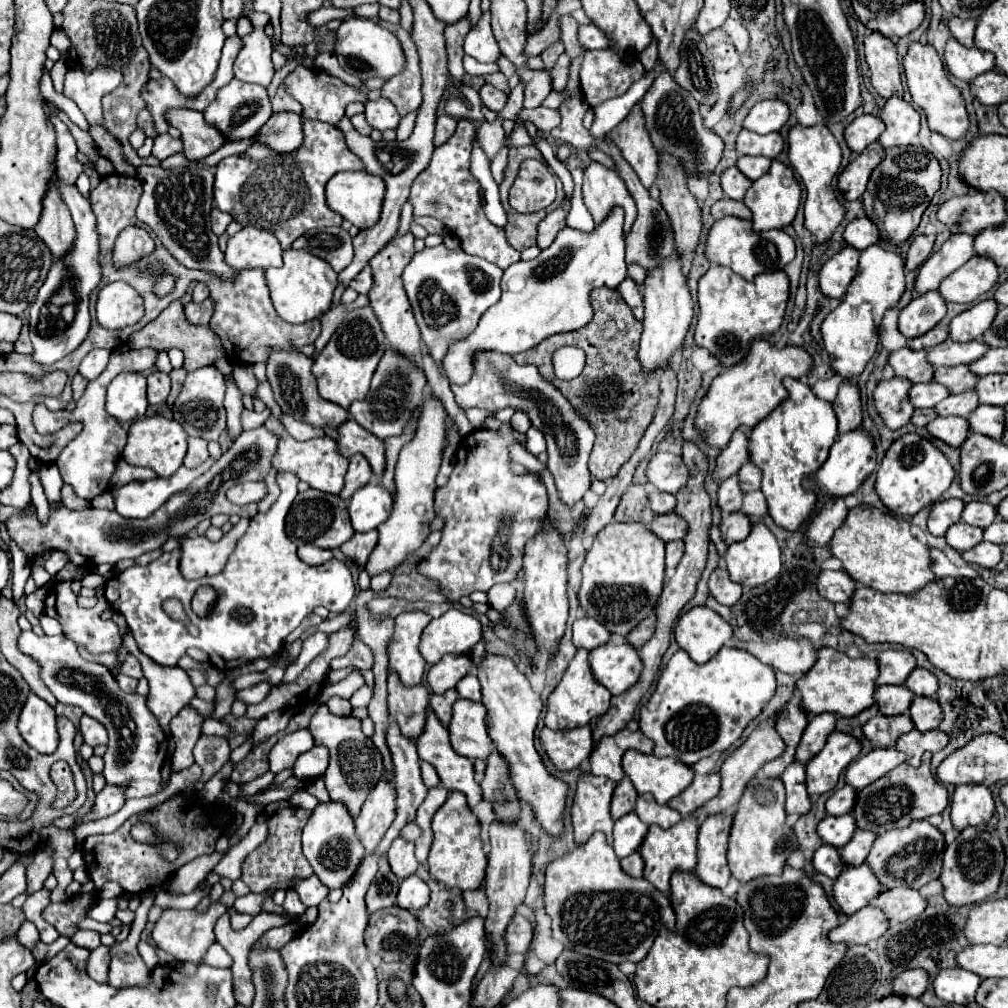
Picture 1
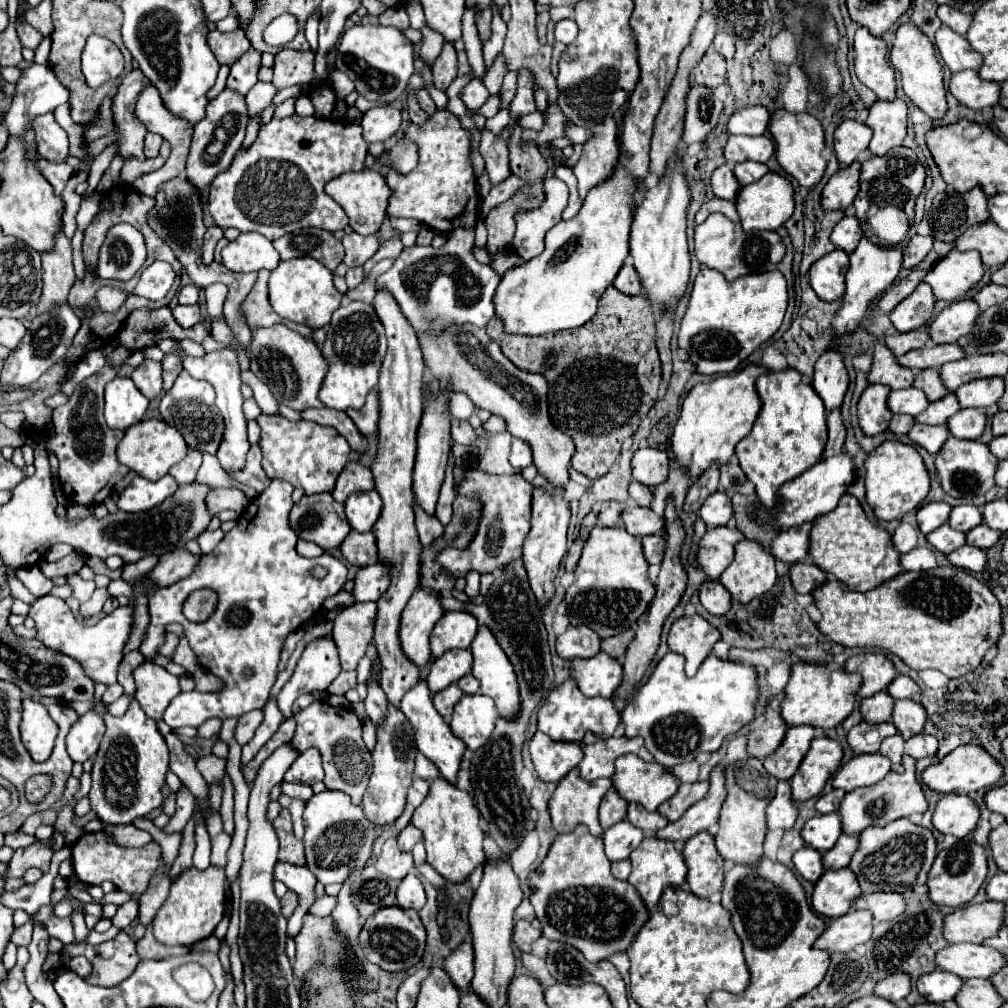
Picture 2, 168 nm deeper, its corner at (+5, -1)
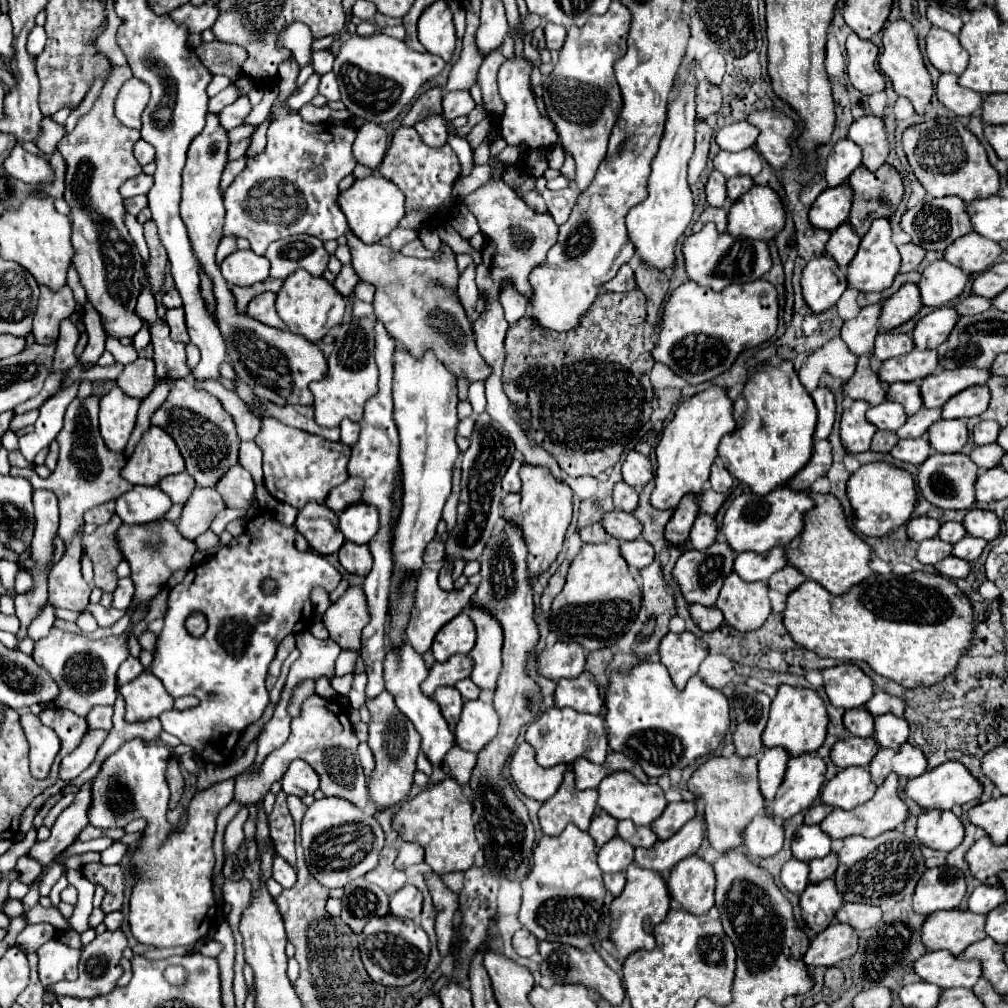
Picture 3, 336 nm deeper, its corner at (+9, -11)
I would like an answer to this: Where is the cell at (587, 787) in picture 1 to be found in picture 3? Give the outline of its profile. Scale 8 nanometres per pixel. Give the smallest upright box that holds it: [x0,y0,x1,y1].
[538,770,598,836]

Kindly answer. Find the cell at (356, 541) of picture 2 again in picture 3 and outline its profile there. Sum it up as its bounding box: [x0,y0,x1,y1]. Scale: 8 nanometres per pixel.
[338,540,372,576]

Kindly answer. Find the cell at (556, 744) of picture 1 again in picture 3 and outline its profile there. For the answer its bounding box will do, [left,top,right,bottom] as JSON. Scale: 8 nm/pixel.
[510,742,568,802]

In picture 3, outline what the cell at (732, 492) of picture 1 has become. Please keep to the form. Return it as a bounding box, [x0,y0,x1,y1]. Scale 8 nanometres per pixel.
[690,514,718,550]

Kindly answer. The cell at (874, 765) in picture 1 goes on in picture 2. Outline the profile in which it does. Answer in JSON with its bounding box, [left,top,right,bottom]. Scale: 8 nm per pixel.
[832,754,890,792]

